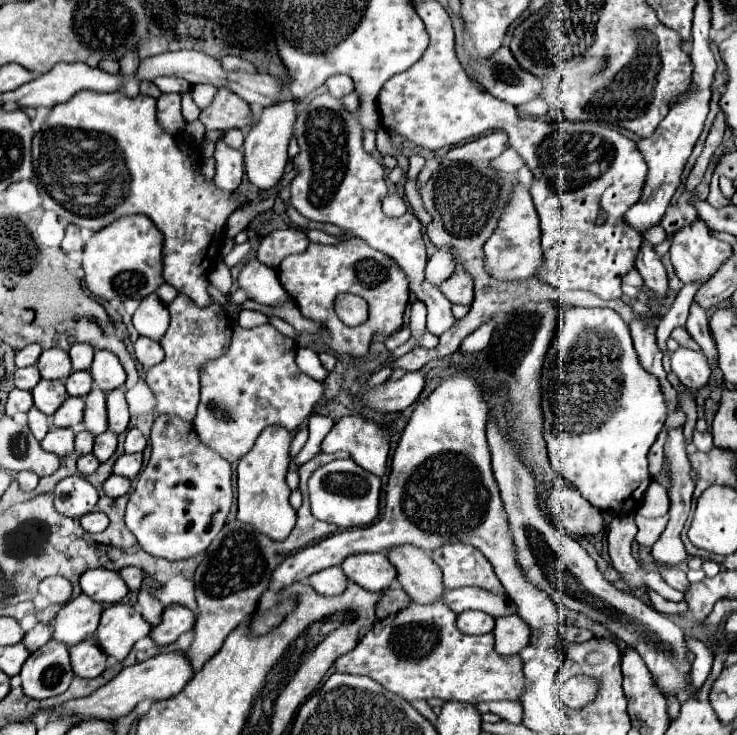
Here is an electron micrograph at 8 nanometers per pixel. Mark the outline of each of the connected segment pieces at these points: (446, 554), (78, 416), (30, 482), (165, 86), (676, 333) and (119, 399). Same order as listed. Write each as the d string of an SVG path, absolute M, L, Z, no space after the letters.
M446 544L434 550L432 560L442 568L444 584L450 590L458 586L478 586L494 594L504 594L492 564L470 544Z
M68 398L52 416L52 424L58 428L82 428L82 416L84 416L84 400L82 398Z
M20 472L18 476L18 484L20 484L20 488L24 490L24 492L30 492L30 490L34 490L36 488L36 484L38 484L38 476L34 476L34 472Z
M158 78L158 80L154 80L154 84L156 84L162 92L182 94L182 92L188 92L188 90L190 90L190 84L186 84L186 80L180 80L180 78Z
M674 328L672 330L672 338L684 346L684 348L690 348L690 350L698 350L698 344L694 344L694 340L690 340L690 334L686 332L686 328Z
M118 388L108 392L108 430L114 434L122 434L128 430L128 424L130 424L130 414L124 390Z

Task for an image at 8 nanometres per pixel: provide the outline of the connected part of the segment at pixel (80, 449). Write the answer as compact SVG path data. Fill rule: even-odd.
M82 430L76 434L76 454L78 456L88 454L92 450L92 446L94 446L94 436L90 436L90 432Z

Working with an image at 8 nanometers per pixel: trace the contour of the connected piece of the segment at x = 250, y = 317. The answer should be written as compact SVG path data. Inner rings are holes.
M240 310L240 314L238 314L238 324L242 328L254 328L254 326L260 326L260 324L266 324L266 322L268 322L268 316L262 314L262 312Z

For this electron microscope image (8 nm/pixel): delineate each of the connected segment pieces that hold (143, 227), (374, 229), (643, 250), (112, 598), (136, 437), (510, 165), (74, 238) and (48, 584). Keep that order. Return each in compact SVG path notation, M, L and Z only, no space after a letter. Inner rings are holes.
M144 214L122 216L92 234L92 238L84 246L84 266L82 268L86 272L84 282L88 290L98 298L104 298L104 300L112 300L114 296L144 298L156 292L160 284L164 284L162 280L162 232L158 232L158 228Z
M324 92L302 106L296 120L296 138L300 144L300 154L294 158L298 176L290 184L292 206L302 216L316 222L336 224L344 228L348 236L358 236L372 248L394 258L406 274L410 290L428 306L428 330L432 334L450 330L456 322L452 316L452 304L434 284L426 282L424 278L428 256L424 250L422 226L410 212L398 218L389 218L382 212L382 198L388 194L384 168L362 148L362 126L358 124L356 116L346 112L338 98Z
M642 242L638 258L636 258L636 270L644 278L644 286L654 292L658 300L664 300L668 296L668 278L666 270L660 262L660 258L652 252L652 246Z
M104 568L84 572L80 576L80 588L86 596L100 604L116 604L128 594L128 588L118 572L110 572Z
M130 428L130 430L126 432L124 448L126 448L126 452L130 450L132 454L134 454L134 452L142 452L142 450L146 448L146 438L142 436L142 432L140 432L138 428ZM128 446L130 446L130 448L128 448Z
M508 148L508 150L502 152L498 158L494 158L494 160L490 162L490 166L494 166L494 168L500 170L500 172L518 172L518 170L524 166L524 162L520 160L518 152L514 152L512 148Z
M70 224L70 226L66 228L66 236L64 236L64 240L62 240L62 250L64 250L64 252L82 250L82 246L84 246L84 240L82 240L80 228L74 226L74 224Z
M50 576L40 582L40 594L50 600L50 604L64 604L70 600L72 584L62 576Z

